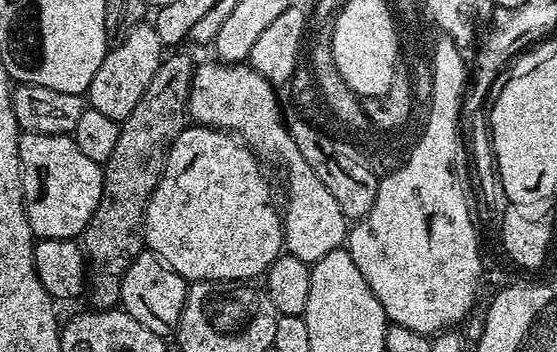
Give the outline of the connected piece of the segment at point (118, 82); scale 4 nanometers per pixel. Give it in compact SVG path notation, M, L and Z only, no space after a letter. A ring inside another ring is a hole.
M148 22L134 26L134 30L126 34L126 39L118 46L109 47L102 58L102 66L98 66L98 74L94 74L88 87L87 103L98 110L98 114L106 114L106 118L123 122L130 110L138 106L138 98L146 94L146 86L150 86L150 78L154 78L161 59L162 45L155 27Z

